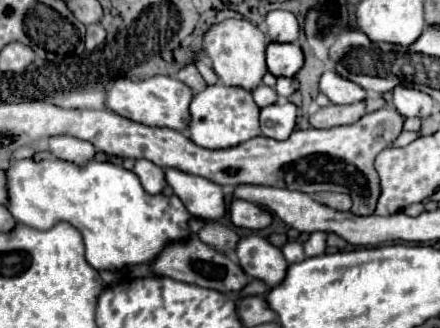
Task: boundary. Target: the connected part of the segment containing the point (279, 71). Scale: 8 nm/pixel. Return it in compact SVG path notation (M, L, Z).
M270 42L266 48L266 64L274 76L294 76L304 64L302 48L298 44Z

